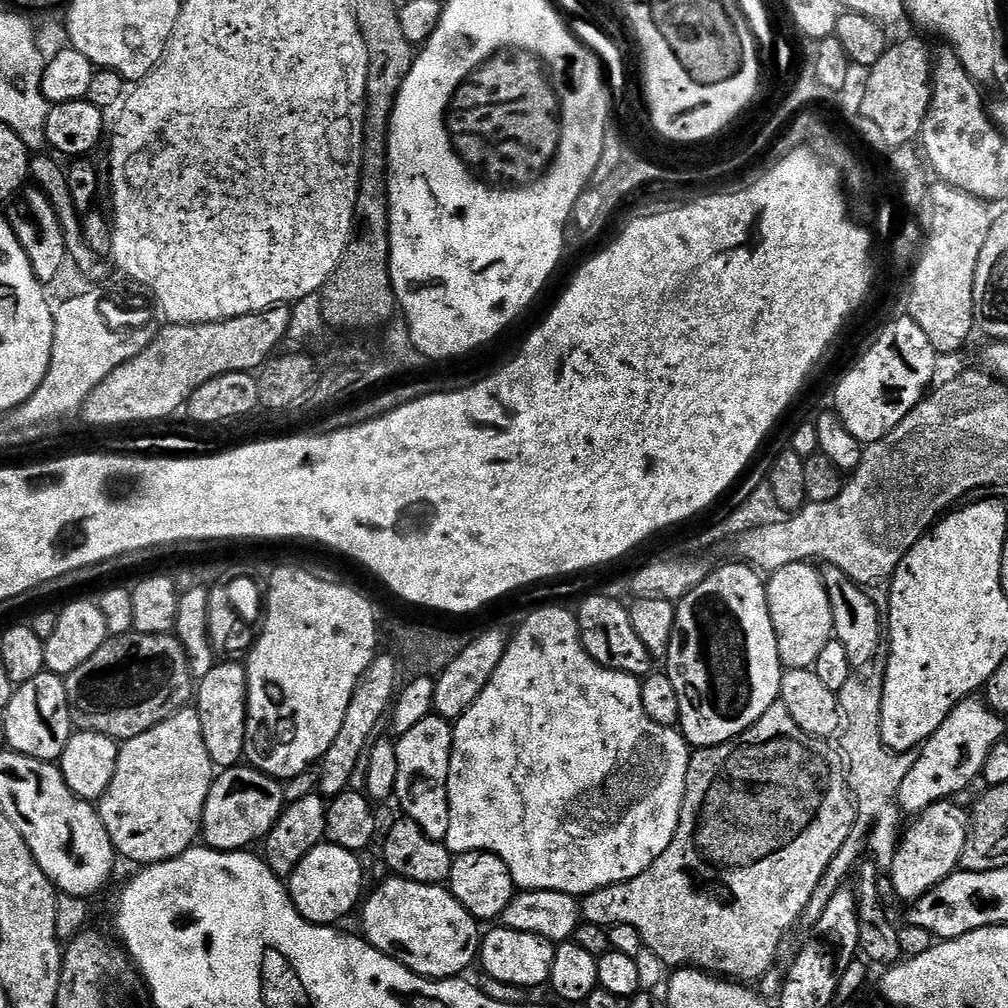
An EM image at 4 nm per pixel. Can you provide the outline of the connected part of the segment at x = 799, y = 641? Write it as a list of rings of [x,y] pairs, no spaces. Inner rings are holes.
[[[808,562],[784,566],[767,577],[766,587],[780,661],[785,669],[812,668],[818,662],[818,654],[822,654],[823,648],[834,638],[834,614],[830,610],[830,598],[820,577],[820,568]]]

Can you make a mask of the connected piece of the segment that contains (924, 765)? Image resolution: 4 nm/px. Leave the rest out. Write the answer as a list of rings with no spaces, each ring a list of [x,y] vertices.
[[[980,698],[961,700],[956,704],[942,726],[938,726],[938,730],[934,730],[934,734],[920,745],[912,760],[910,774],[906,774],[902,782],[898,801],[901,813],[919,814],[932,804],[951,801],[975,780],[981,779],[986,754],[990,754],[990,750],[1005,739],[1005,721],[983,699],[976,699]]]

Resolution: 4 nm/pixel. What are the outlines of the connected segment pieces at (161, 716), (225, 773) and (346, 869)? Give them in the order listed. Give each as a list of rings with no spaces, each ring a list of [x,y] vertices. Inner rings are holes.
[[[130,631],[124,636],[113,636],[94,653],[94,658],[88,658],[86,662],[82,662],[82,666],[78,666],[78,670],[74,670],[65,679],[64,685],[68,691],[68,701],[70,702],[70,710],[72,711],[73,725],[81,732],[97,732],[98,734],[106,734],[111,740],[123,742],[132,738],[138,738],[140,734],[146,734],[154,726],[158,726],[162,722],[166,722],[175,712],[180,712],[183,708],[189,707],[194,700],[194,669],[188,663],[188,656],[184,652],[184,647],[180,645],[175,635],[159,636],[158,634],[142,634],[138,631]]]
[[[251,766],[223,769],[213,779],[212,789],[206,798],[202,840],[217,852],[238,852],[259,845],[284,813],[285,785]]]
[[[327,842],[319,844],[310,850],[310,854],[306,854],[306,858],[302,858],[302,862],[286,880],[292,905],[300,911],[302,919],[309,920],[311,924],[336,926],[339,920],[346,919],[355,908],[357,911],[365,895],[364,868],[360,860],[357,853]]]

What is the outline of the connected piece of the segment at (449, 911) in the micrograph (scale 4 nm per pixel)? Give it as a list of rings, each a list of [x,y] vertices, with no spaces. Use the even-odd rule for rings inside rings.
[[[388,878],[388,881],[378,885],[376,893],[370,896],[362,904],[362,912],[364,908],[363,939],[373,944],[382,954],[397,960],[404,968],[409,968],[426,980],[451,980],[464,974],[472,963],[474,965],[477,963],[482,943],[481,925],[454,899],[447,887]]]

